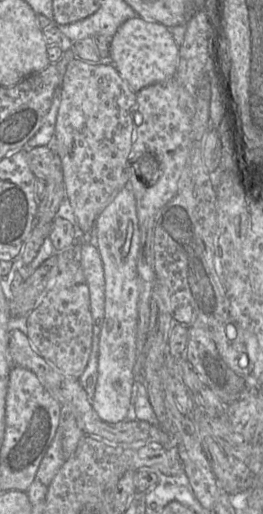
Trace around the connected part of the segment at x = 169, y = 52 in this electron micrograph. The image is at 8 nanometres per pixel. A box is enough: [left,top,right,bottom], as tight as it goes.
[109,16,179,93]

